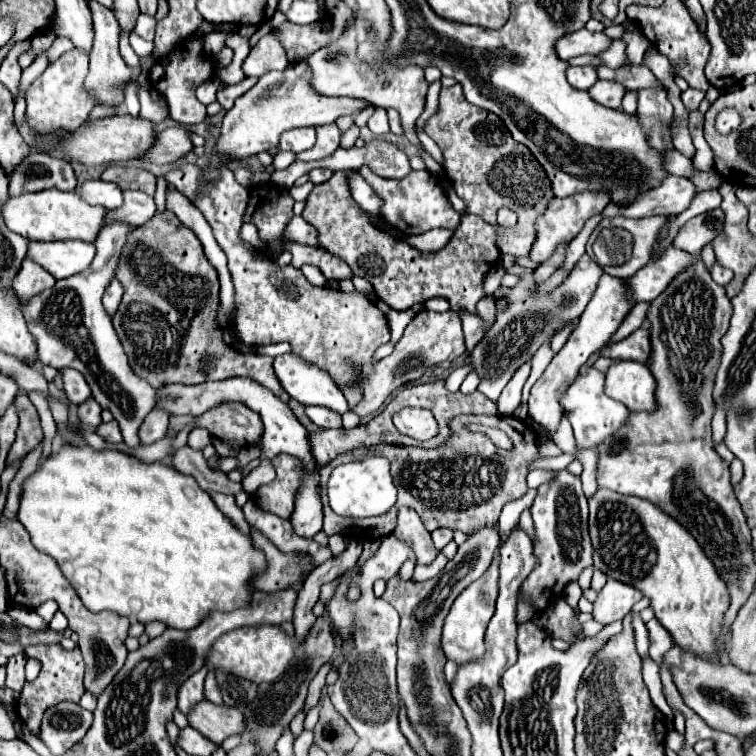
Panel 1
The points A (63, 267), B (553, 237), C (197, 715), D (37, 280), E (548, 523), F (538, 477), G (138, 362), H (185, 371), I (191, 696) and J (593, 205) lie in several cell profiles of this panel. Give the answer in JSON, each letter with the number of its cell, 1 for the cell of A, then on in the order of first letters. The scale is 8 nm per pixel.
{"A":1,"B":2,"C":3,"D":4,"E":5,"F":6,"G":7,"H":7,"I":8,"J":2}

